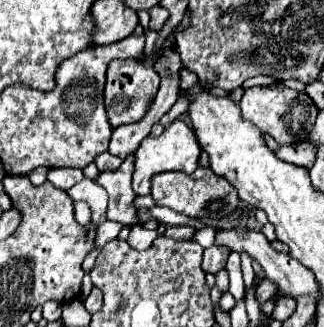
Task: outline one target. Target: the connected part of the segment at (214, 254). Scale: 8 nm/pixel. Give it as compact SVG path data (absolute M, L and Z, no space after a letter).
M218 246L206 248L204 250L204 260L202 260L202 270L206 274L216 274L218 270L222 270L226 266L226 258L228 258L226 250L222 250Z

